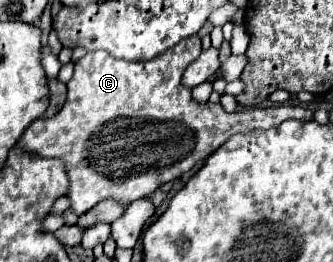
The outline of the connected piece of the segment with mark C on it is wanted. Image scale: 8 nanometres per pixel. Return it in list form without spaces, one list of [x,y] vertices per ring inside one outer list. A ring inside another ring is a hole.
[[[189,36],[189,38],[181,40],[175,48],[165,50],[165,54],[159,54],[159,56],[153,58],[153,60],[141,60],[141,62],[119,60],[119,58],[113,58],[111,54],[103,54],[103,50],[87,52],[85,58],[81,58],[81,60],[75,64],[75,74],[73,74],[73,78],[67,82],[69,92],[67,92],[67,102],[65,102],[65,106],[63,106],[53,118],[37,118],[37,120],[25,130],[25,134],[23,134],[23,138],[19,140],[17,146],[25,146],[27,150],[31,150],[33,154],[43,156],[43,158],[61,158],[61,160],[65,160],[65,164],[67,164],[67,174],[69,174],[69,182],[71,182],[69,192],[67,192],[67,198],[71,200],[71,208],[75,210],[75,214],[81,216],[81,214],[89,212],[97,202],[101,202],[101,200],[105,200],[105,198],[117,198],[117,200],[121,200],[121,202],[133,202],[133,200],[139,200],[139,198],[149,196],[149,194],[155,192],[161,184],[177,180],[183,172],[189,172],[197,162],[203,162],[203,160],[205,160],[207,156],[211,156],[219,146],[223,146],[223,142],[229,140],[233,134],[249,134],[249,132],[253,132],[253,130],[269,130],[269,128],[275,128],[275,126],[279,126],[281,122],[285,122],[285,120],[289,120],[289,118],[297,118],[297,120],[311,120],[311,118],[313,118],[313,112],[311,112],[311,110],[307,110],[307,108],[303,108],[303,106],[291,106],[291,104],[287,104],[287,106],[275,106],[275,108],[251,108],[251,110],[233,112],[233,114],[227,114],[221,104],[211,104],[211,102],[207,102],[207,104],[197,104],[197,102],[191,98],[191,90],[181,84],[181,76],[183,76],[185,68],[189,66],[189,62],[193,62],[199,54],[201,54],[201,38],[199,38],[199,36]],[[97,142],[99,142],[99,146],[103,148],[103,150],[101,150],[103,156],[99,156],[99,154],[93,152],[93,148],[97,146]]]

